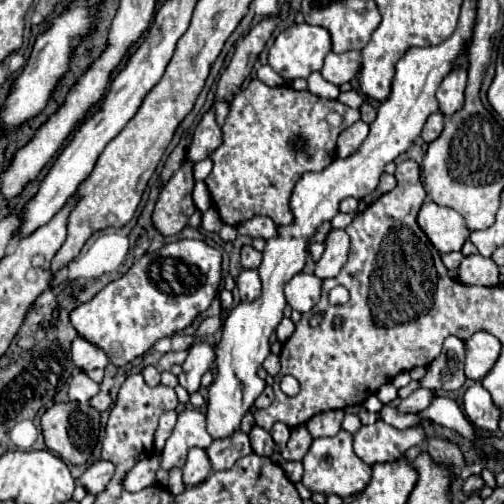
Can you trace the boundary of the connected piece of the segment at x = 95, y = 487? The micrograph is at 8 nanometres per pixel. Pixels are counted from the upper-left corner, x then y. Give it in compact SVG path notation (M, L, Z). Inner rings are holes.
M99 462L99 464L91 464L81 476L79 476L79 482L81 486L85 488L87 494L101 494L107 486L107 482L111 480L113 476L113 464L109 462Z

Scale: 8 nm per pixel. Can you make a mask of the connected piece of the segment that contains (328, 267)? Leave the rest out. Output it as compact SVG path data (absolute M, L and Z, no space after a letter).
M335 230L327 236L327 248L323 256L315 262L315 276L325 280L325 278L335 278L343 264L347 262L347 252L349 252L349 236L345 230Z

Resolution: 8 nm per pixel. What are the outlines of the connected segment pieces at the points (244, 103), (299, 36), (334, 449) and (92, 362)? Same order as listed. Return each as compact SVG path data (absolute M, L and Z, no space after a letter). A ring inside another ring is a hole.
M253 78L245 90L241 90L229 104L229 114L223 124L223 144L211 154L213 170L205 178L205 184L211 192L213 206L221 214L221 220L231 226L239 226L241 222L265 214L273 218L275 224L289 224L293 216L289 216L289 192L293 192L293 184L305 172L321 172L335 160L335 140L337 136L351 124L359 120L359 110L353 110L339 100L325 100L313 96L311 92L297 92L291 86L275 86L269 88L261 80ZM337 112L343 122L333 128L327 124L327 114Z
M307 22L293 24L285 28L269 48L269 66L283 78L307 78L311 72L321 70L325 56L331 52L331 36L321 26L311 26Z
M339 430L331 438L315 438L313 444L311 444L311 448L309 448L309 452L305 454L305 458L301 462L305 466L301 482L311 492L321 492L325 496L337 494L341 498L347 498L351 494L357 494L357 492L365 490L365 486L371 480L371 466L365 464L353 452L353 434L349 434L345 430Z
M77 336L73 340L71 358L73 358L73 364L79 366L85 372L87 370L93 370L93 368L105 368L109 364L107 354L99 346L87 342L83 336Z

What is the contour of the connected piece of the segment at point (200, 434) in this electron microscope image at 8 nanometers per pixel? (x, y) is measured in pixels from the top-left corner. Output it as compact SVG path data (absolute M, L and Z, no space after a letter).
M195 408L183 410L177 418L173 434L165 442L165 448L161 454L161 468L165 468L165 470L171 470L173 466L183 468L191 446L205 444L205 448L207 448L211 442L213 442L213 438L207 432L205 414Z

